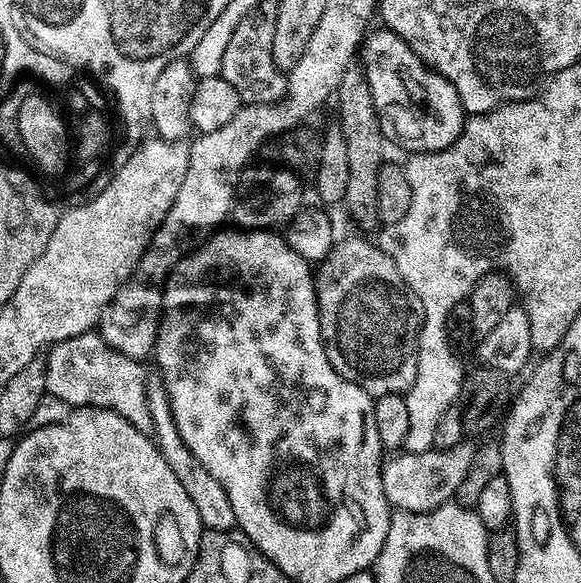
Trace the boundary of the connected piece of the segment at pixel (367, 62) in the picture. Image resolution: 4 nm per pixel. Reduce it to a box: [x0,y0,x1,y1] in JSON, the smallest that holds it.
[361,29,465,153]

